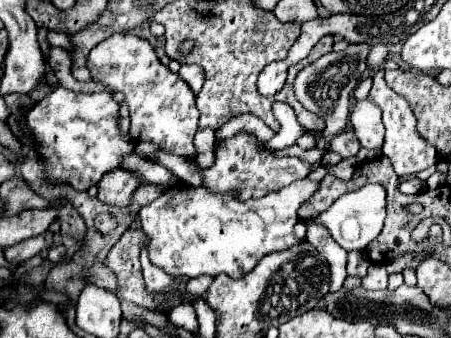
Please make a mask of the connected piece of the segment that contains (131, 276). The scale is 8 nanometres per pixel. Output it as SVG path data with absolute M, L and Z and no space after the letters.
M127 229L123 237L113 245L109 251L105 265L117 275L119 279L119 291L117 297L123 301L131 301L135 305L147 307L147 309L161 309L159 295L151 295L145 289L145 281L141 275L141 263L139 263L139 251L141 245L147 243L147 237L141 229Z

